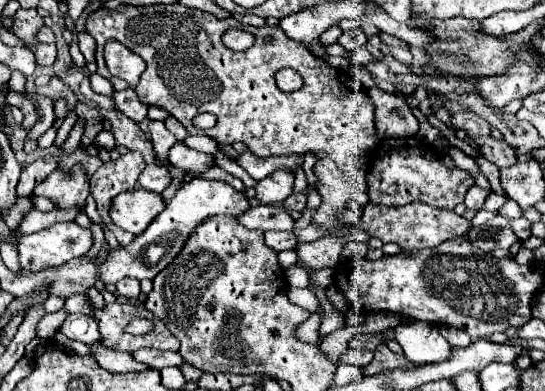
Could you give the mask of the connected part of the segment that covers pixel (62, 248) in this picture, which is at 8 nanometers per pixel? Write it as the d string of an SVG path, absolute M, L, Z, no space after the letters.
M69 221L21 237L17 249L19 263L23 269L41 271L45 267L61 265L73 257L87 255L91 247L93 247L91 231L79 227L75 221Z

